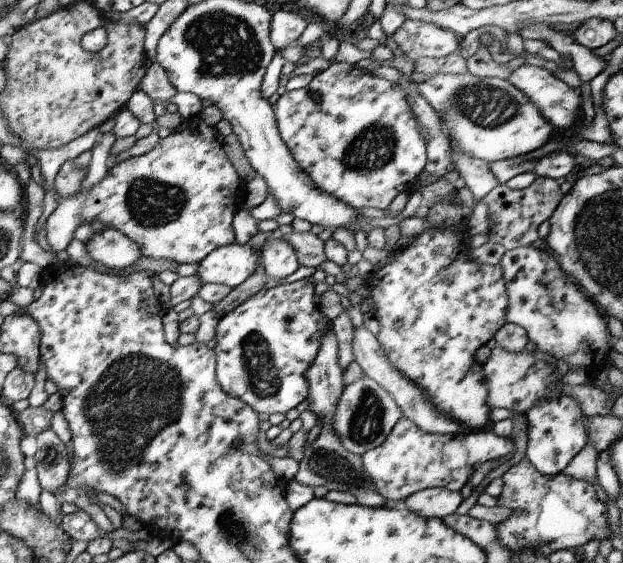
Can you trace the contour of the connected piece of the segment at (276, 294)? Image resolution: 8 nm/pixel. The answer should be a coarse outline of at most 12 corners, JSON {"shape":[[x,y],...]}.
{"shape":[[308,278],[219,318],[218,380],[263,417],[308,399],[332,321]]}

